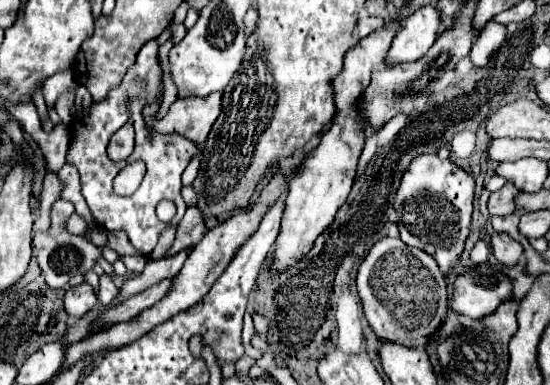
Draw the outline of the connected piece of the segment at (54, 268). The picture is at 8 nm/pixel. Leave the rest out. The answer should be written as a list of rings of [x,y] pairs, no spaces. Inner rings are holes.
[[[56,199],[52,209],[50,209],[50,219],[52,225],[42,231],[36,233],[34,237],[34,245],[36,245],[36,259],[40,263],[40,269],[46,277],[46,283],[50,283],[50,287],[66,287],[68,281],[78,275],[78,273],[88,273],[92,271],[92,267],[98,263],[98,259],[102,259],[102,249],[92,245],[88,239],[84,237],[74,237],[68,233],[66,229],[66,221],[70,219],[70,215],[74,213],[74,205],[64,201],[64,199]]]

